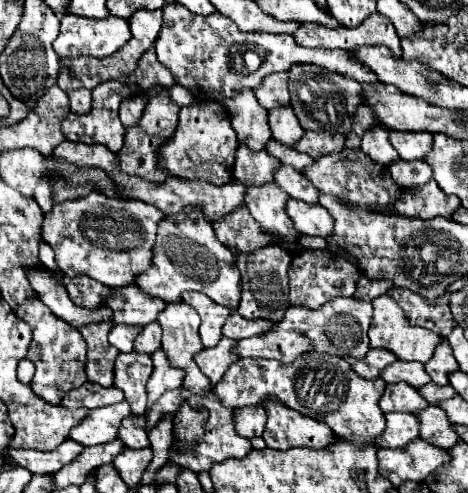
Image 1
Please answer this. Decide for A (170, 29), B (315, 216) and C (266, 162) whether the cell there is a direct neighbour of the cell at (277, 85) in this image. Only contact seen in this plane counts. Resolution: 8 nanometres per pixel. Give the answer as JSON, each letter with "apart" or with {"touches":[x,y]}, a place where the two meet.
{"A":{"touches":[268,75]},"B":"apart","C":"apart"}

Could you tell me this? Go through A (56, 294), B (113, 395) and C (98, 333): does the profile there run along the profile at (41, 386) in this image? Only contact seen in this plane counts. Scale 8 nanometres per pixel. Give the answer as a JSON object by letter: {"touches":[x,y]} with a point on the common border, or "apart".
{"A":{"touches":[57,315]},"B":{"touches":[72,390]},"C":{"touches":[86,353]}}

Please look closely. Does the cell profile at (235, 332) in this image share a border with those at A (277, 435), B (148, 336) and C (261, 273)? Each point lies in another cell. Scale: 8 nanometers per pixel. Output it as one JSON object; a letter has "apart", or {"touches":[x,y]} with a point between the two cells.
{"A":"apart","B":"apart","C":{"touches":[254,318]}}

